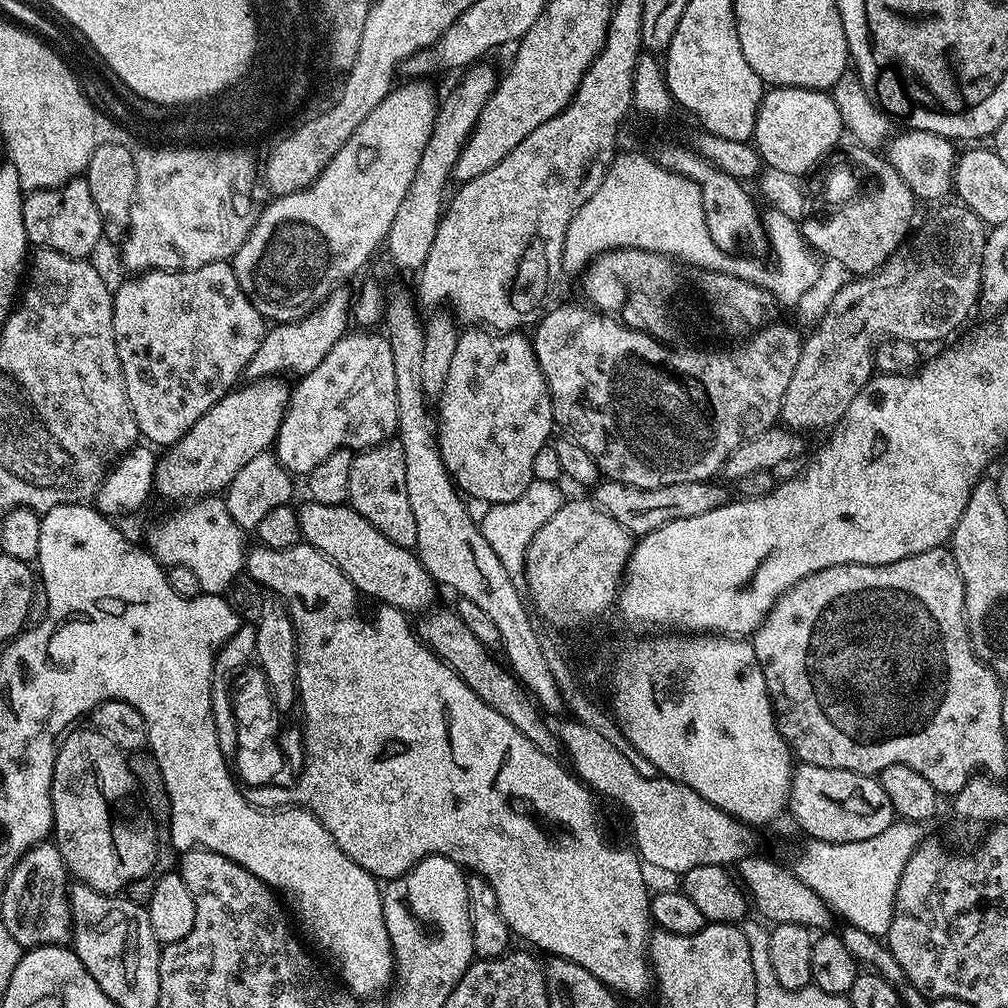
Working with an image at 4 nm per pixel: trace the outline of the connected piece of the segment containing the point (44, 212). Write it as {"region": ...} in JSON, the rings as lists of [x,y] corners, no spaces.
{"region":[[[84,178],[67,180],[60,188],[43,188],[38,192],[27,193],[24,198],[22,218],[29,245],[49,248],[75,260],[91,257],[91,252],[99,246],[104,236],[98,206],[94,206],[90,186]]]}

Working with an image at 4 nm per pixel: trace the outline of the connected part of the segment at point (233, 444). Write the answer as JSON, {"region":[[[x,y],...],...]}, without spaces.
{"region":[[[256,378],[243,388],[237,386],[231,392],[225,394],[218,402],[214,402],[214,406],[210,406],[210,410],[206,410],[206,414],[202,414],[202,418],[198,418],[198,422],[194,422],[194,426],[190,426],[190,430],[186,435],[167,449],[165,456],[161,455],[156,461],[156,480],[154,488],[157,493],[159,491],[168,500],[186,500],[182,502],[196,502],[199,496],[212,496],[215,492],[223,493],[227,489],[228,483],[234,478],[234,474],[238,474],[238,470],[242,470],[242,466],[246,466],[246,462],[250,462],[250,458],[258,458],[258,454],[269,451],[275,445],[276,435],[280,429],[280,423],[284,417],[284,411],[288,409],[288,402],[290,399],[289,385],[284,385],[285,381],[280,378]]]}

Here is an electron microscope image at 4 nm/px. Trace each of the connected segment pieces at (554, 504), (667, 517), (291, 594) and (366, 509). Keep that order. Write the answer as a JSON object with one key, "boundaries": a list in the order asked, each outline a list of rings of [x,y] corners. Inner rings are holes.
{"boundaries":[[[[534,478],[530,486],[514,502],[489,505],[484,510],[486,512],[483,518],[479,519],[480,533],[494,554],[497,554],[506,574],[510,577],[510,582],[514,585],[514,590],[518,591],[520,596],[525,597],[529,590],[529,582],[525,576],[525,554],[528,552],[528,544],[534,534],[561,508],[564,494],[560,486],[555,481]]],[[[605,479],[595,485],[594,503],[597,508],[610,514],[610,518],[614,518],[614,522],[618,522],[633,537],[639,538],[675,520],[698,518],[698,514],[706,514],[710,509],[720,507],[725,503],[726,496],[722,489],[711,488],[712,486],[711,483],[699,480],[678,482],[674,486],[661,488],[635,488],[617,480]]],[[[303,542],[290,546],[289,548],[265,548],[256,546],[256,549],[249,551],[246,556],[246,572],[253,581],[260,584],[260,587],[269,592],[276,592],[288,604],[288,613],[292,617],[293,626],[296,628],[297,640],[297,676],[296,687],[298,689],[298,704],[301,708],[304,707],[304,769],[300,772],[300,777],[296,780],[296,785],[289,790],[288,796],[293,805],[299,806],[318,818],[318,822],[322,822],[322,826],[326,826],[326,830],[330,834],[330,838],[334,838],[334,842],[338,842],[338,846],[347,856],[354,858],[354,862],[358,862],[358,866],[362,866],[362,870],[366,870],[371,876],[376,877],[377,881],[387,882],[396,880],[402,874],[406,874],[412,869],[417,862],[425,860],[427,856],[445,856],[450,858],[455,864],[467,870],[469,873],[484,876],[486,882],[490,882],[490,886],[494,886],[494,894],[498,898],[498,910],[502,914],[502,918],[506,918],[508,927],[512,930],[513,937],[525,940],[528,944],[533,944],[536,948],[541,948],[544,952],[549,952],[548,956],[555,958],[560,957],[564,960],[569,960],[582,966],[584,970],[588,970],[590,974],[600,979],[607,988],[611,988],[613,992],[624,996],[640,996],[648,987],[653,987],[654,975],[650,967],[648,959],[648,942],[650,939],[650,891],[648,892],[648,884],[644,881],[644,872],[646,873],[645,865],[642,863],[639,855],[631,847],[615,848],[610,841],[604,837],[604,832],[600,829],[600,824],[596,821],[596,804],[593,793],[563,763],[559,764],[559,759],[556,756],[548,756],[542,750],[538,750],[538,746],[534,746],[534,742],[530,742],[530,738],[526,738],[526,734],[522,734],[510,722],[506,722],[506,718],[502,718],[502,714],[498,714],[498,710],[494,710],[490,706],[486,706],[486,702],[482,702],[482,698],[478,698],[478,694],[474,694],[474,690],[470,690],[470,686],[466,686],[466,682],[452,669],[451,666],[444,663],[419,636],[416,635],[413,625],[410,623],[409,617],[401,612],[399,608],[390,608],[387,606],[376,606],[373,612],[363,612],[356,605],[358,601],[358,593],[355,586],[346,578],[344,572],[338,570],[338,566],[330,558],[326,558],[326,554],[322,554],[313,544],[305,544]]],[[[385,442],[374,448],[357,451],[350,466],[350,490],[348,504],[374,530],[382,530],[394,546],[415,549],[418,542],[418,522],[414,522],[414,510],[410,510],[410,498],[406,494],[406,458],[399,443]]]]}

